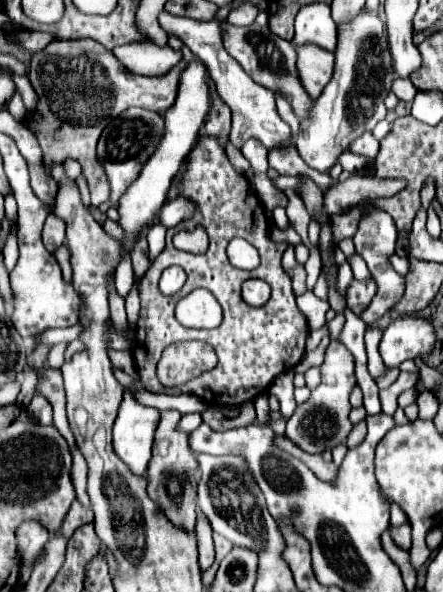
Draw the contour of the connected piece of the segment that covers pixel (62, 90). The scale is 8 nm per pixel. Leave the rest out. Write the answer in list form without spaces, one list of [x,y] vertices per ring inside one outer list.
[[[91,38],[83,40],[61,40],[49,44],[45,50],[35,52],[29,66],[29,80],[39,96],[37,110],[27,122],[29,130],[37,134],[37,140],[43,148],[43,162],[47,170],[55,162],[63,162],[67,156],[75,158],[83,166],[83,174],[89,182],[91,204],[99,206],[109,200],[111,188],[103,166],[97,160],[97,140],[103,128],[123,110],[131,106],[149,108],[153,112],[165,114],[177,98],[179,76],[187,68],[187,62],[181,60],[161,78],[139,76],[129,72],[111,50],[101,46]]]

